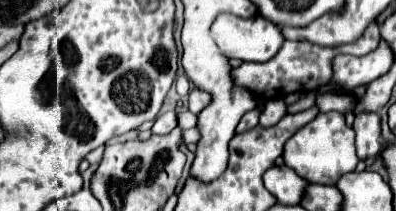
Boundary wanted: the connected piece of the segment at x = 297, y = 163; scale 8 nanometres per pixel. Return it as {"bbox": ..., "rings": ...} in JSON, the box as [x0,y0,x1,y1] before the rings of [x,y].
{"bbox":[283,111,359,185],"rings":[[[337,111],[319,113],[311,123],[301,127],[285,143],[283,161],[287,167],[291,167],[297,175],[307,179],[309,183],[335,185],[341,175],[355,171],[359,163],[355,155],[355,131],[345,123],[343,113],[337,113]]]}

